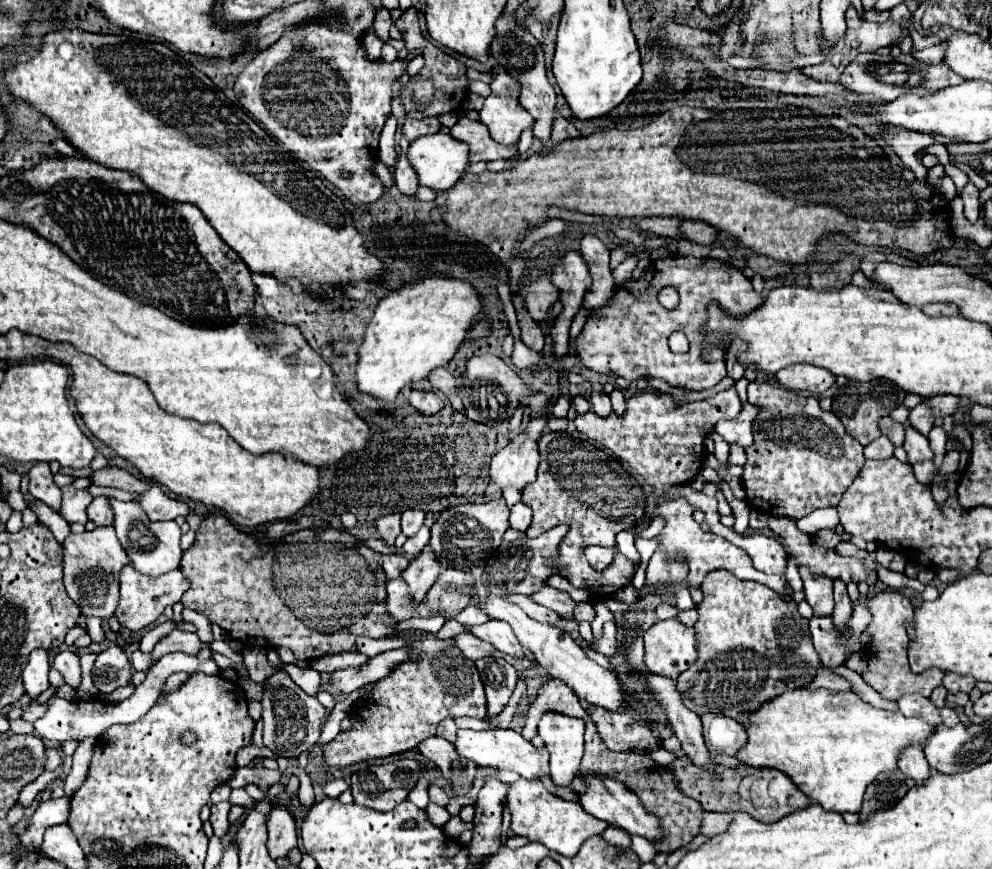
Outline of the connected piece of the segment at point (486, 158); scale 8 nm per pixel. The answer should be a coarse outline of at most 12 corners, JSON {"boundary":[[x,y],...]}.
{"boundary":[[460,118],[450,134],[470,146],[470,162],[512,160],[518,146],[494,142],[480,120]]}

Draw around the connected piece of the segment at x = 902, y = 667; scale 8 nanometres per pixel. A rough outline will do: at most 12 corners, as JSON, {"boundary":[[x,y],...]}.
{"boundary":[[870,594],[872,614],[860,674],[882,698],[930,698],[942,670],[914,674],[908,664],[914,622],[910,598]]}

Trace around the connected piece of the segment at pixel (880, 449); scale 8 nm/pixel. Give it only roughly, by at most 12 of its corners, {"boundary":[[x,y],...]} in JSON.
{"boundary":[[880,436],[864,448],[866,458],[892,458],[894,444]]}

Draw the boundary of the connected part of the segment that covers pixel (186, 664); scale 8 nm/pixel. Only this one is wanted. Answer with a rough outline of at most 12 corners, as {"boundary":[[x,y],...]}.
{"boundary":[[162,656],[118,704],[50,698],[34,732],[46,740],[100,738],[142,718],[174,672],[216,674],[214,660]]}

